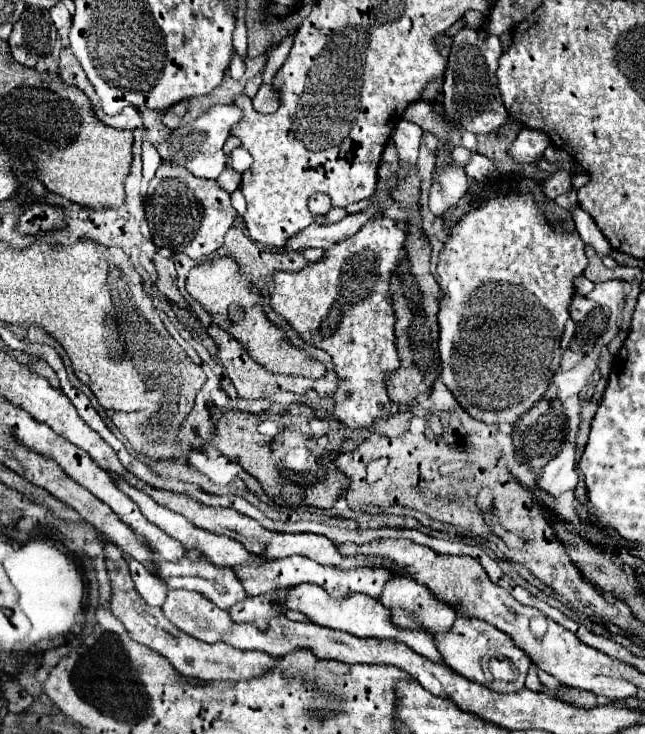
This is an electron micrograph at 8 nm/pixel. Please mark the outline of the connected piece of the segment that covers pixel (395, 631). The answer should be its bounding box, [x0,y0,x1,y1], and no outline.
[282,584,442,660]

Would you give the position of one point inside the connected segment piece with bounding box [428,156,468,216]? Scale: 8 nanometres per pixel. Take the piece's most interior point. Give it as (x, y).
(446, 191)

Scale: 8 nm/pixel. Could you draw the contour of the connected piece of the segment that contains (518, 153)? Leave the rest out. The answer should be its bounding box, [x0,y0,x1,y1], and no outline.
[510,128,550,164]

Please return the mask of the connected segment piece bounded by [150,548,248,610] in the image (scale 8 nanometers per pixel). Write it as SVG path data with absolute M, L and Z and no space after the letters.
M150 548L150 560L156 566L158 578L170 590L190 590L190 592L198 592L198 594L206 596L210 602L214 602L218 608L222 608L222 610L230 610L234 604L242 602L248 596L246 590L244 590L244 586L240 584L238 576L230 568L212 568L212 564L208 564L204 560L194 562L194 560L188 560L186 556L180 558L180 560L176 560L176 562L172 562L172 560L166 560L160 554L156 554L152 548Z

